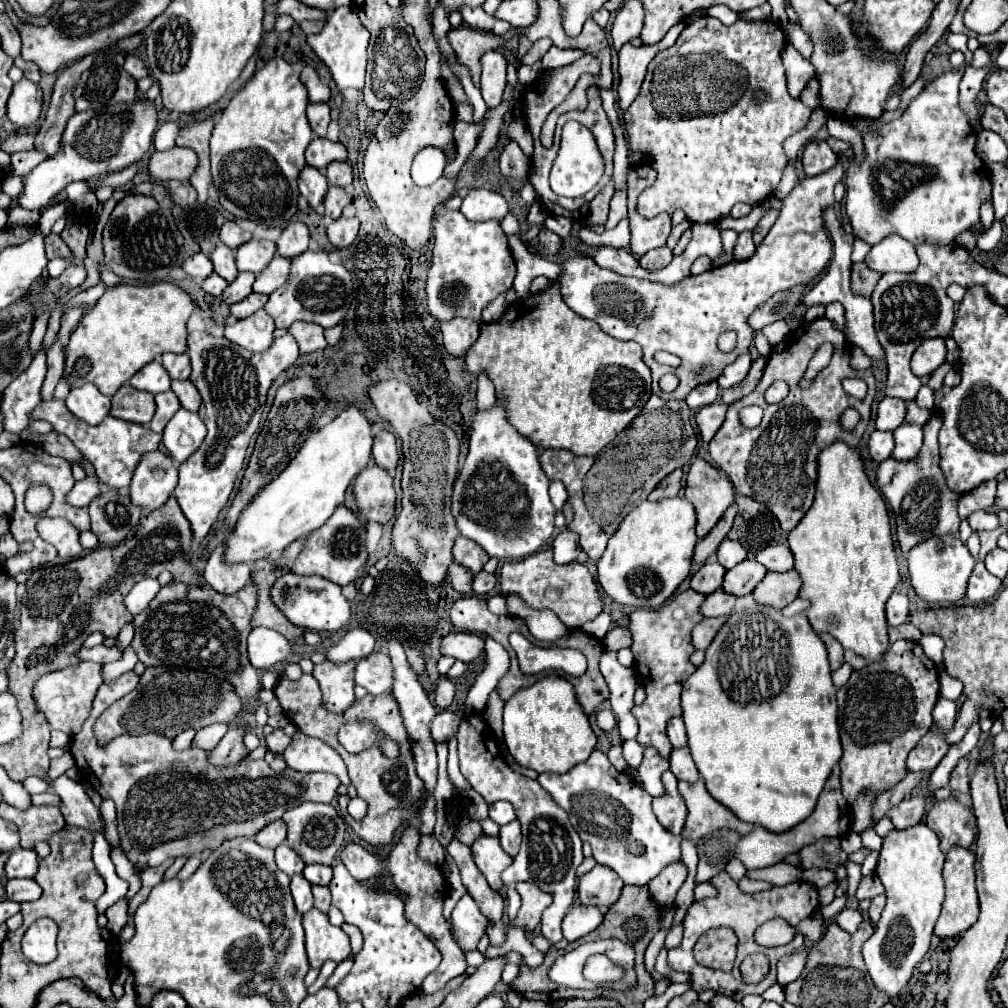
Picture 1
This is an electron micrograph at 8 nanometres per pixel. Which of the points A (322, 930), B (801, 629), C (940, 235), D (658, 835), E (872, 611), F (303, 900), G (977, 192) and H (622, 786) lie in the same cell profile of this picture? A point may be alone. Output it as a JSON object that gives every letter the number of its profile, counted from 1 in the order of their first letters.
{"A":1,"B":2,"C":3,"D":4,"E":5,"F":6,"G":3,"H":4}

